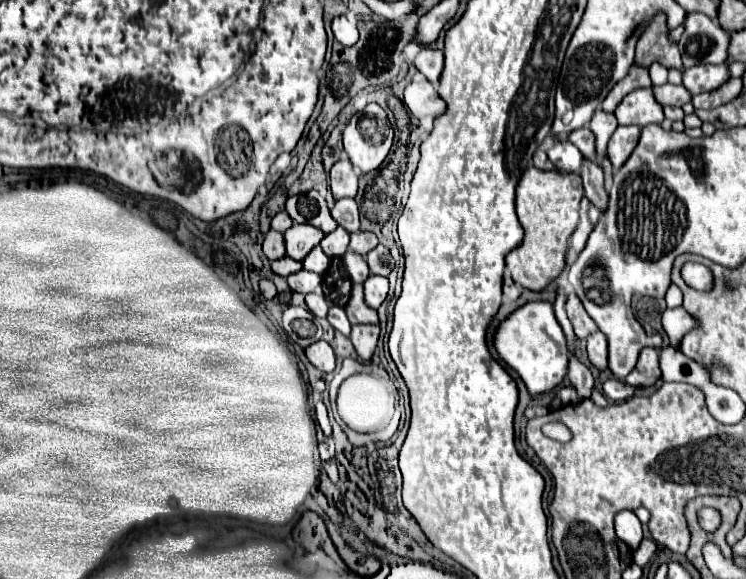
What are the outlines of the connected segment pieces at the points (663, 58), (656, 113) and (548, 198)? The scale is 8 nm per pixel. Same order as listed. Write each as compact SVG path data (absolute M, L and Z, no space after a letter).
M656 15L654 21L646 27L636 44L634 63L648 67L652 61L658 61L666 68L682 69L682 59L677 43L668 41L666 17Z
M636 89L622 99L622 103L614 111L618 125L650 125L662 123L664 113L662 107L656 103L652 89Z
M528 167L516 187L516 213L524 227L524 241L506 255L506 267L512 279L526 289L540 291L564 271L564 253L568 237L578 223L578 205L582 199L582 179L576 173L542 171Z

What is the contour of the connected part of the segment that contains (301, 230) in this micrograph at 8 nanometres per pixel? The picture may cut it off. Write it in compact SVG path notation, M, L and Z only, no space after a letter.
M292 225L286 233L286 255L292 257L294 261L302 261L314 245L320 245L324 233L318 227L312 225Z

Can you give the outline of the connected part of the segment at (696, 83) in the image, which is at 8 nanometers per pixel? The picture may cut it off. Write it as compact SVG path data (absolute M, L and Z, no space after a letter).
M700 63L700 65L695 65L694 67L690 67L690 69L684 69L682 85L684 85L692 95L696 95L696 93L704 93L704 91L718 89L726 79L728 79L727 65Z

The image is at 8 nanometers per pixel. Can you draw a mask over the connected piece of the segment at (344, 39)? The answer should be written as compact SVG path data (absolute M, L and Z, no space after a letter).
M336 17L332 21L332 33L344 47L350 47L350 45L354 45L358 41L356 25L350 23L346 17Z

